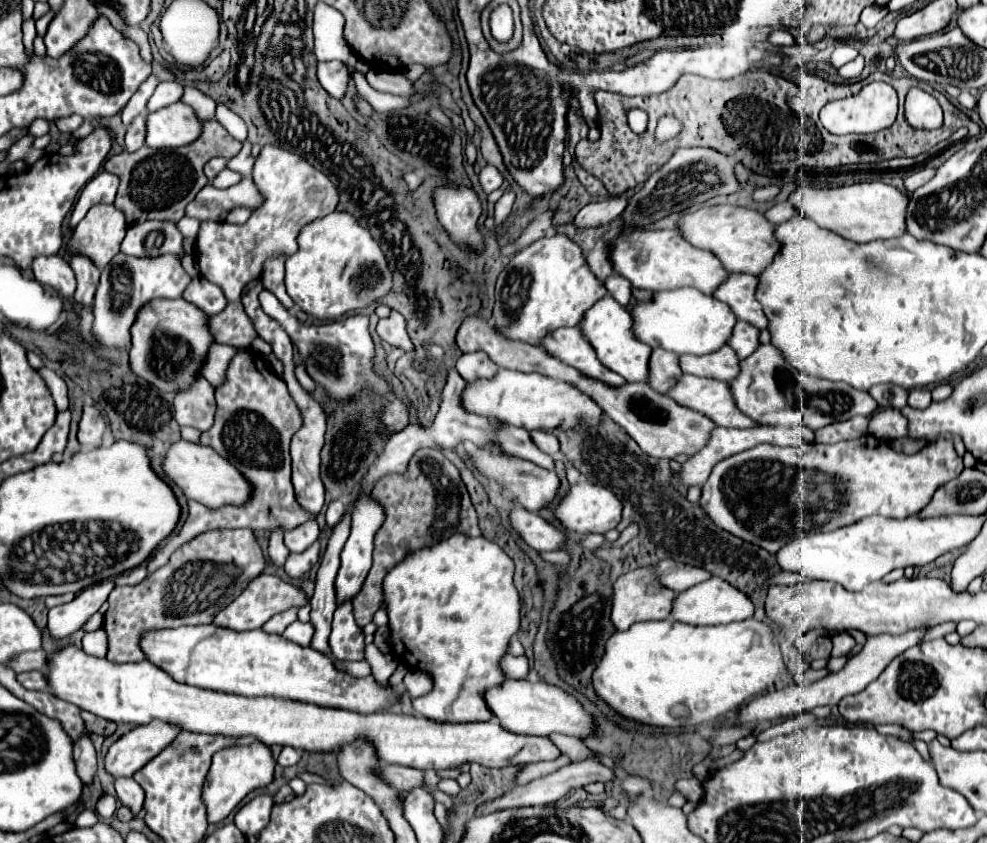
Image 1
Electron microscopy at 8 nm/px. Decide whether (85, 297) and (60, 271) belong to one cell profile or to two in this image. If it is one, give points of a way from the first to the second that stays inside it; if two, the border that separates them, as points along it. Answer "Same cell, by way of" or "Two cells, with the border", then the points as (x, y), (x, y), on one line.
Two cells, with the border (70, 263), (70, 266), (73, 268), (73, 271), (75, 272), (75, 277), (77, 280), (77, 288), (75, 294), (72, 297)

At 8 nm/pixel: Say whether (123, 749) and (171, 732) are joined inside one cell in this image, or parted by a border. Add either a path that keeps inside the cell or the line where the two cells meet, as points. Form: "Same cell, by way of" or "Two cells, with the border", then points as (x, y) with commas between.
Same cell, by way of (146, 739)

